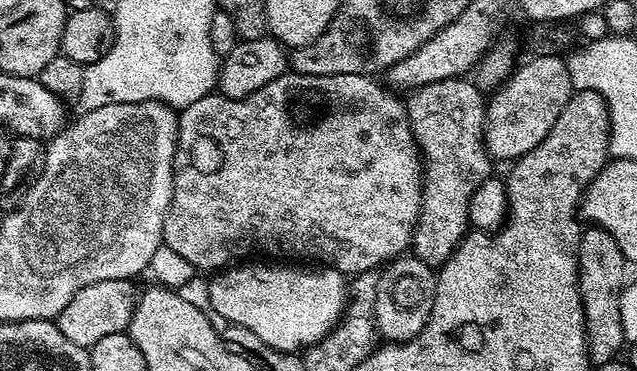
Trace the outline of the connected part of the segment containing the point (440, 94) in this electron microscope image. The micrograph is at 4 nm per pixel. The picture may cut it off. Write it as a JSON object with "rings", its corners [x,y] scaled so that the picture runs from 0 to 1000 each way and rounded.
{"rings":[[[714,205],[713,210],[700,210],[691,221],[675,221],[664,229],[656,240],[651,240],[645,251],[647,261],[639,261],[637,288],[641,296],[641,326],[644,329],[644,350],[650,361],[653,375],[653,391],[659,399],[659,426],[662,434],[662,493],[659,499],[659,574],[653,588],[653,606],[647,623],[647,655],[644,660],[645,687],[656,693],[662,706],[677,712],[680,717],[689,717],[702,701],[705,685],[716,671],[722,650],[728,644],[732,628],[736,623],[738,606],[735,601],[735,555],[738,550],[738,534],[744,512],[758,485],[768,482],[774,472],[772,450],[776,450],[774,434],[769,429],[766,410],[760,399],[760,283],[763,278],[763,259],[758,245],[746,224],[739,226],[739,213],[724,210]]]}

